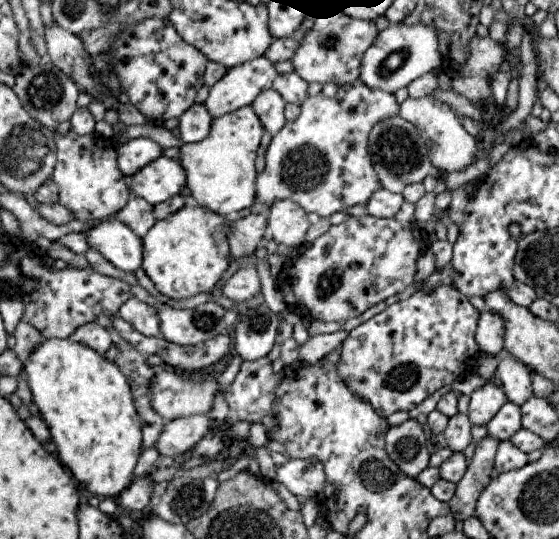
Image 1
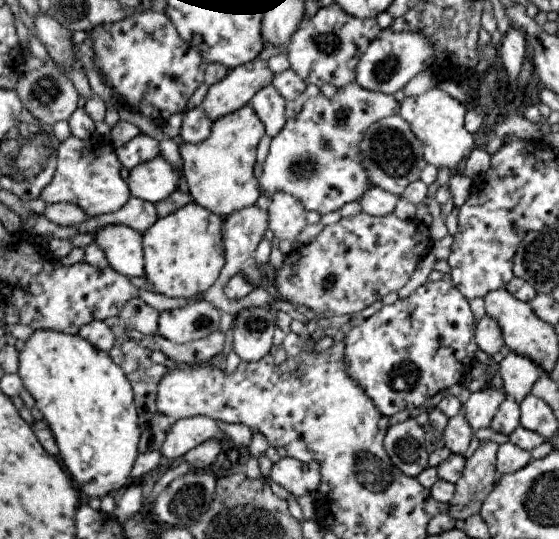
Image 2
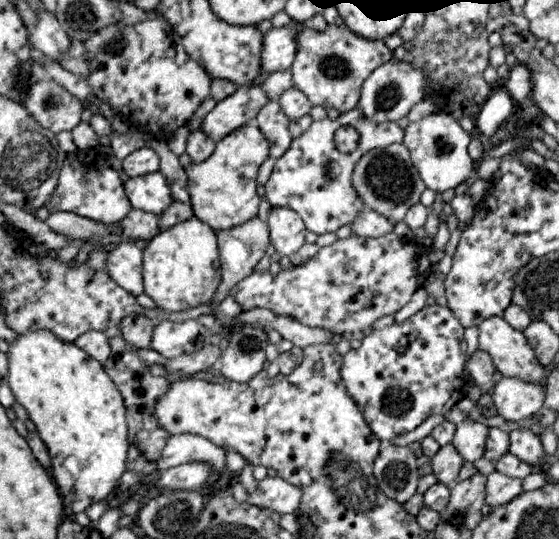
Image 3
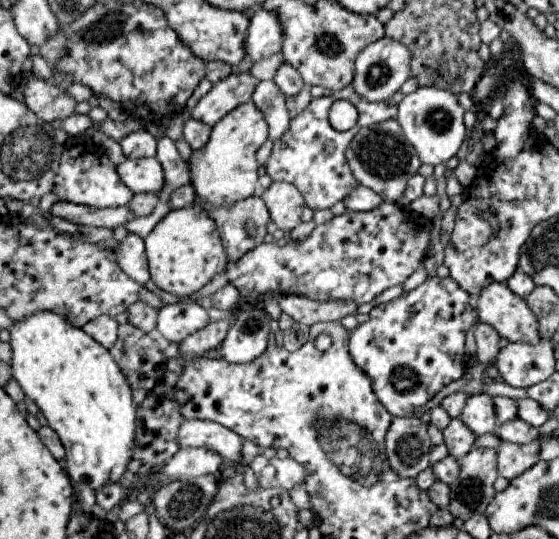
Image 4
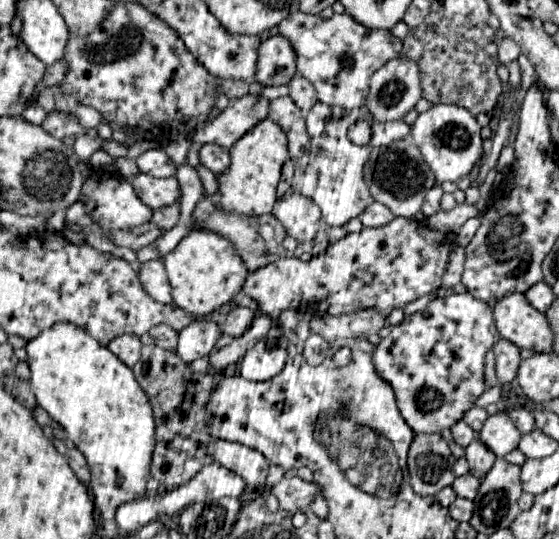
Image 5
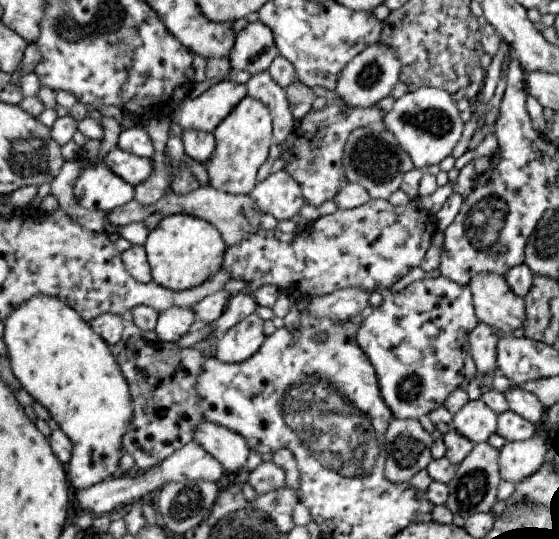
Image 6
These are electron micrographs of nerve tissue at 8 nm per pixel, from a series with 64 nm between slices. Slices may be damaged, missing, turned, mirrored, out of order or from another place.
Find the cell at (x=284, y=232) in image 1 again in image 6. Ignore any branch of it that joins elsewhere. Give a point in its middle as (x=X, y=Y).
(x=279, y=195)

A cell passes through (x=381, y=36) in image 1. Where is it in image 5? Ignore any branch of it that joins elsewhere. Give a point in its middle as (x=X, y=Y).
(x=396, y=87)

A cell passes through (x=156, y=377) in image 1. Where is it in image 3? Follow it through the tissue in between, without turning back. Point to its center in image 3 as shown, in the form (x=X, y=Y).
(x=303, y=425)

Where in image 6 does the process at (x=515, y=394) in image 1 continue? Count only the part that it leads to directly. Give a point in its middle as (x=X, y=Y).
(x=520, y=359)

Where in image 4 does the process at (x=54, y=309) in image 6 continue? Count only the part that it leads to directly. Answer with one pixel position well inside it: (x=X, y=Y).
(x=76, y=384)

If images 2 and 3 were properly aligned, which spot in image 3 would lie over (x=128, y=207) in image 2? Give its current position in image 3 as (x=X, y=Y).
(x=128, y=220)

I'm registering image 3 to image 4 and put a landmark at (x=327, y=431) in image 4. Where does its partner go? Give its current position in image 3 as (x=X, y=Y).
(x=317, y=453)

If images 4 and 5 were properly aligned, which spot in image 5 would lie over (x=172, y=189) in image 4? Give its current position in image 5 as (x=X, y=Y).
(x=191, y=209)

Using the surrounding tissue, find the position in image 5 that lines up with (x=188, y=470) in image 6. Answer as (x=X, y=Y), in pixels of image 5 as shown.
(x=211, y=489)

